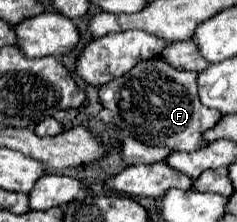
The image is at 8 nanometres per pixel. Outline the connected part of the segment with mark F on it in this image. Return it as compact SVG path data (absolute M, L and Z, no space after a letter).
M147 59L137 63L127 75L105 83L99 89L99 101L105 109L113 113L113 123L119 127L119 131L127 137L133 137L145 145L161 145L169 147L171 151L195 151L203 145L207 145L201 137L205 129L211 129L219 119L221 113L203 107L197 99L197 73L195 71L177 71L163 59Z

